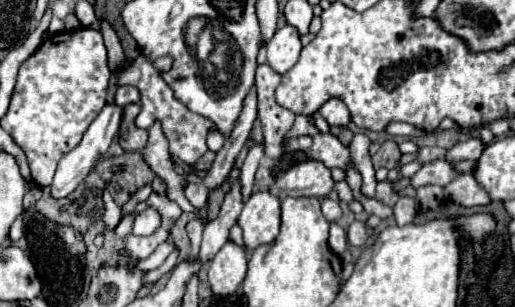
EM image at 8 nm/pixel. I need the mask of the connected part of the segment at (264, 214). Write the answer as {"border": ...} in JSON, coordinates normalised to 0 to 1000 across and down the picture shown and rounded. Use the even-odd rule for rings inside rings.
{"border":[[[522,622],[491,629],[487,648],[472,668],[460,726],[472,746],[472,785],[483,818],[491,818],[503,798],[526,792],[542,765],[546,726],[542,648],[530,648]]]}

